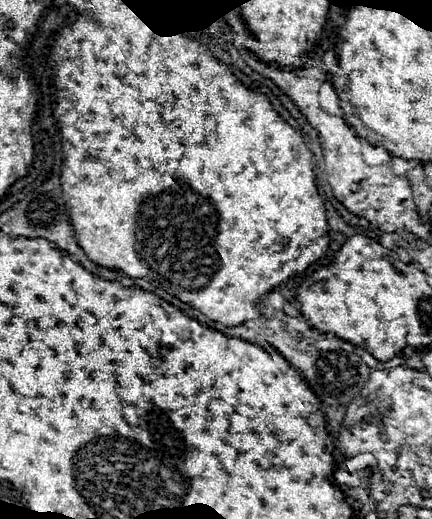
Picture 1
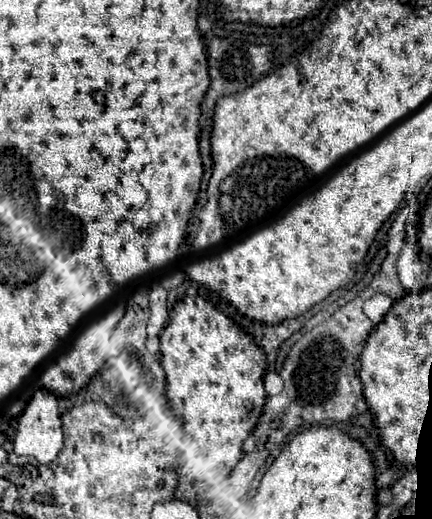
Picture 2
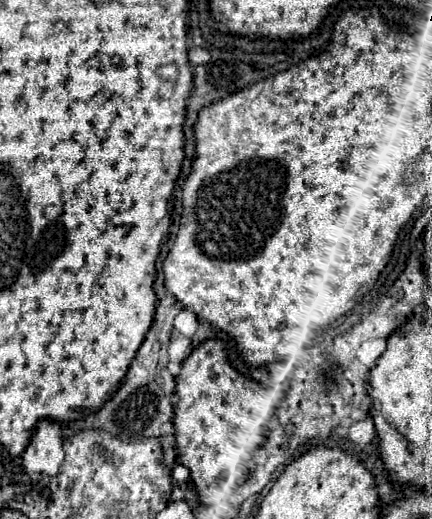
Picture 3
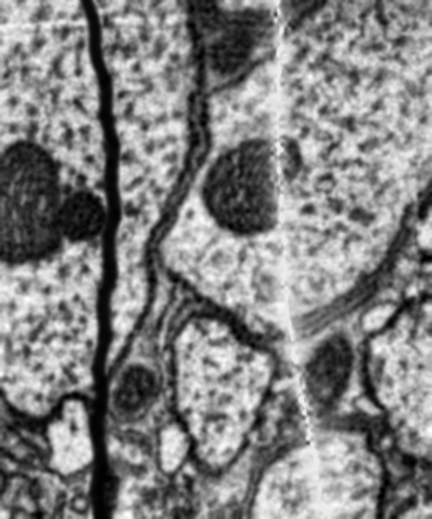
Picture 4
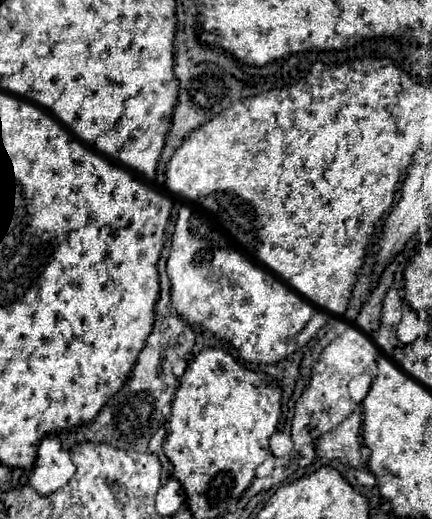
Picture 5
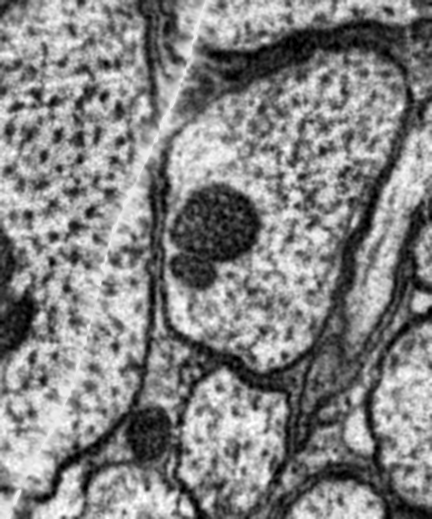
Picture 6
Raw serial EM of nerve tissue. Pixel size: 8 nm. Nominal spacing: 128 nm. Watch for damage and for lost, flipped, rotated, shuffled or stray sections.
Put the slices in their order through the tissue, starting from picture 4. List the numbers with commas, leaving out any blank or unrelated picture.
4, 2, 3, 1, 5, 6

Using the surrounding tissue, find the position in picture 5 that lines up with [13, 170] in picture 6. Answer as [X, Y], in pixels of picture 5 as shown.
[34, 132]

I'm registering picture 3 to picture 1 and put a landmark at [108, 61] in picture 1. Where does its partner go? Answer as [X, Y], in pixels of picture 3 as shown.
[378, 99]

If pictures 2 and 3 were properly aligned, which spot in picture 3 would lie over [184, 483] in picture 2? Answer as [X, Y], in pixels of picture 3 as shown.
[183, 492]

